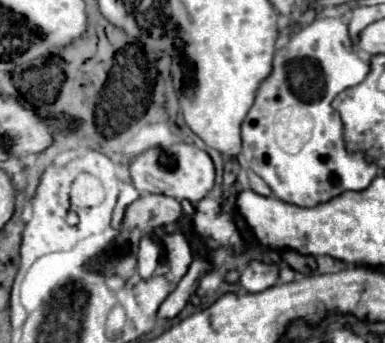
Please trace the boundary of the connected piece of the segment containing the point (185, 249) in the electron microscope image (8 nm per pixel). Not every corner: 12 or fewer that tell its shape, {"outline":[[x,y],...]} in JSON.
{"outline":[[178,232],[170,234],[172,252],[168,266],[176,284],[192,262],[186,238]]}

